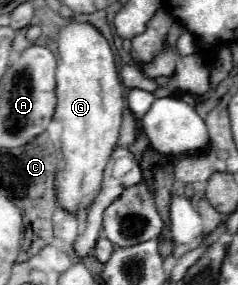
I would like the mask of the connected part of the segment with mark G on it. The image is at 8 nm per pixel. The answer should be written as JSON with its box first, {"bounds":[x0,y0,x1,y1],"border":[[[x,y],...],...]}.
{"bounds":[54,21,126,211],"border":[[[74,21],[64,25],[58,33],[58,53],[58,105],[54,119],[62,125],[60,141],[66,165],[56,175],[56,197],[64,209],[78,211],[82,205],[92,203],[100,191],[102,171],[116,147],[126,103],[112,47],[92,23]]]}

